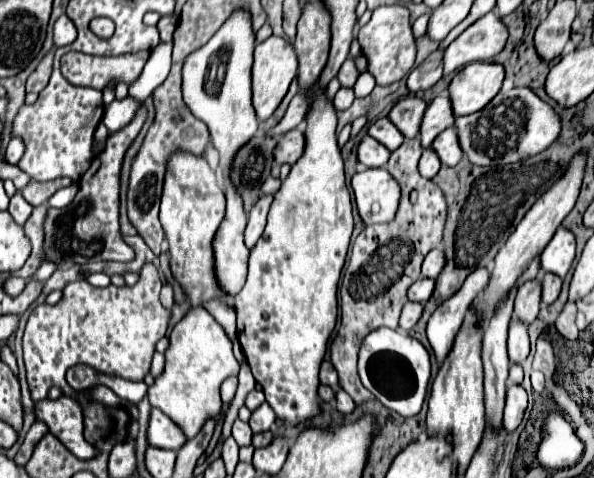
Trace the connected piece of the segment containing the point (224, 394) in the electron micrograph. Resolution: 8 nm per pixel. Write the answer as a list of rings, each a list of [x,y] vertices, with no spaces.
[[[227,377],[221,385],[221,399],[223,403],[231,403],[231,399],[235,397],[235,391],[237,391],[237,377]]]

